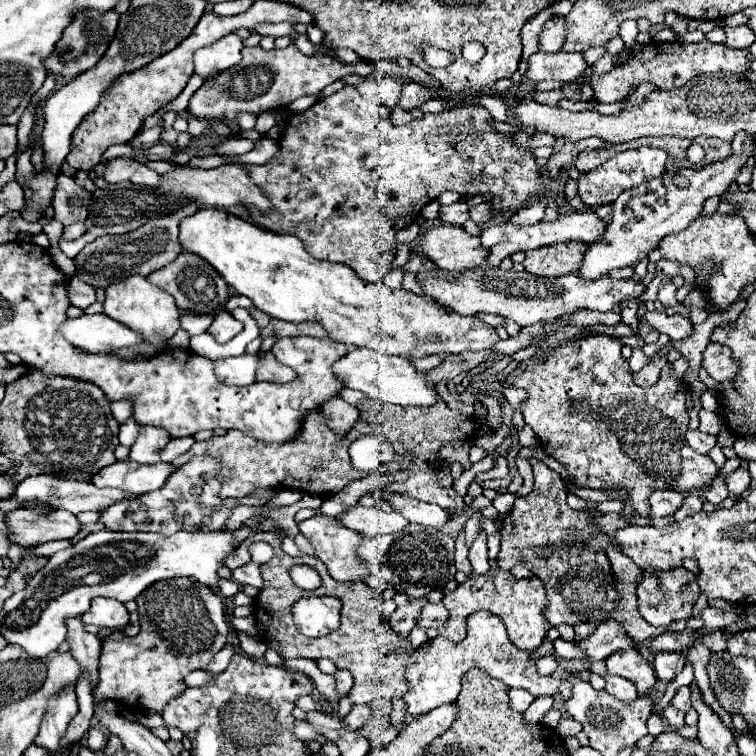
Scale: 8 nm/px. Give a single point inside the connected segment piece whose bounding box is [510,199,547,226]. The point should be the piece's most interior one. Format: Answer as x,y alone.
534,212

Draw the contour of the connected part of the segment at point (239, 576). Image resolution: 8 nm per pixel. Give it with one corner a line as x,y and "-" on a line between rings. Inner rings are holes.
248,563
244,567
238,567
232,571
232,579
240,585
252,585
256,589
260,589
264,585
262,575
260,575
260,567
256,563

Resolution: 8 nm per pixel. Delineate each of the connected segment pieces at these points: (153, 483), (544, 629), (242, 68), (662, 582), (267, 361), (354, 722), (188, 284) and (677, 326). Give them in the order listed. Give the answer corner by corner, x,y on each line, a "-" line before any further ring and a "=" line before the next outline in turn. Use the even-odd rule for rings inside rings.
118,461
100,469
96,475
92,475
90,481
96,487
118,487
122,491
128,491
130,495
144,495
160,489
172,471
174,467
170,463
144,467
132,461
=
490,569
486,575
472,573
464,583
460,583
454,591
450,591
444,597
444,605
450,613
450,619
442,627
438,627
438,631
440,631
440,635
448,637
450,641
462,641
464,639
462,623
466,621
466,617
472,615
474,611
484,609
484,611
490,611
490,613
502,617
512,643
516,643
522,649
534,651
540,647
540,643
544,641
544,637
550,629
550,623
544,619
546,601
548,601
548,595
536,575
532,575
528,579
518,579
510,571
504,571
504,569
=
294,45
286,49
264,51
262,47
244,47
244,57
236,67
222,71
204,81
204,85
190,97
188,113
196,119
216,119
224,123
236,123
238,113
260,113
268,109
284,109
292,101
304,95
318,95
326,85
334,83
344,75
369,76
375,71
376,64
360,60
356,64
342,65
328,55
302,55
=
676,567
670,571
644,569
640,583
636,585
638,611
654,627
668,627
674,621
688,619
692,615
692,607
694,607
698,595
700,595
700,587
696,583
696,577
690,571
686,571
684,567
=
270,351
260,355
256,381
266,381
266,383
288,383
290,381
292,383
292,379
296,379
296,373
290,367
278,363
=
364,703
364,705
354,705
352,711
342,719
350,729
360,729
364,727
366,723
370,723
374,719
374,711
372,711
372,705
=
180,253
176,257
176,261
168,263
166,267
154,271
148,275
148,281
152,281
154,285
158,285
160,289
168,291
174,299
178,309
182,311
190,311
190,313
200,313
200,315
216,315
224,309
226,301
230,299
228,287
222,281
222,277
200,257
192,255
192,253
=
646,311
642,315
636,315
640,323
650,323
654,329
658,329
660,333
666,333
672,341
676,339
684,339
692,333
692,323
688,317
684,315
666,315
666,313
658,313
658,311

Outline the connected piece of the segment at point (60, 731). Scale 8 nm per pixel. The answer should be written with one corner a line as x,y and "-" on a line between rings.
68,687
60,695
52,697
48,711
44,715
44,723
40,725
40,733
36,735
34,743
44,747
50,753
60,753
64,731
66,731
68,723
72,721
72,717
76,715
76,709
78,709
78,705
76,705
74,687

